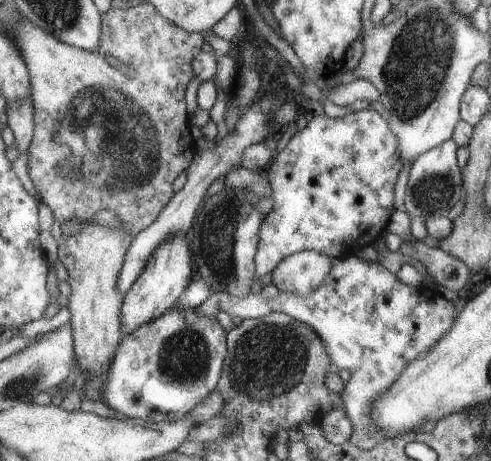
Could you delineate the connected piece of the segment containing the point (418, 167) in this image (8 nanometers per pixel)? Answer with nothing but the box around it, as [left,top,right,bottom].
[405,138,464,217]

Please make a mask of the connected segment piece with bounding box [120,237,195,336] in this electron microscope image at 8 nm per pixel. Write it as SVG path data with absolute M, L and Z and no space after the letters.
M180 237L163 243L154 252L154 256L147 263L146 270L142 272L134 286L125 295L120 320L123 336L133 335L139 328L165 315L167 311L176 306L179 298L183 296L183 291L191 283L194 259L189 252L187 242Z

